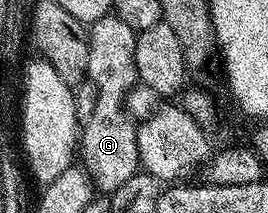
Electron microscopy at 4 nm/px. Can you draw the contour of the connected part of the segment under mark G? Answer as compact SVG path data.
M105 16L94 20L87 27L88 69L86 78L97 90L95 113L90 124L86 124L78 134L78 154L82 165L92 178L92 185L97 191L111 192L130 176L141 169L136 143L137 123L125 110L125 98L132 86L137 85L134 48L137 31L130 28L121 18Z

